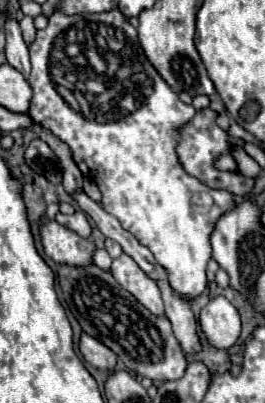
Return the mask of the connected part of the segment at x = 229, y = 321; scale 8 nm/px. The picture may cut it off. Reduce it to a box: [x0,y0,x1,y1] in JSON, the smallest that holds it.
[199,296,241,350]

